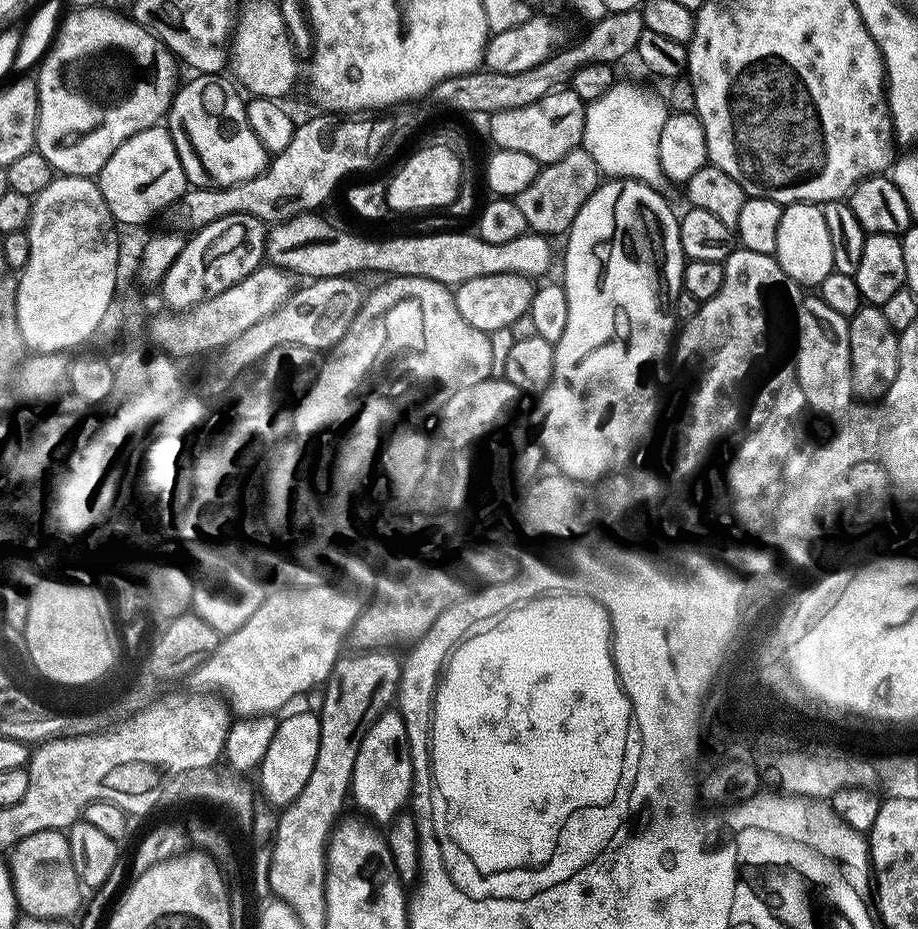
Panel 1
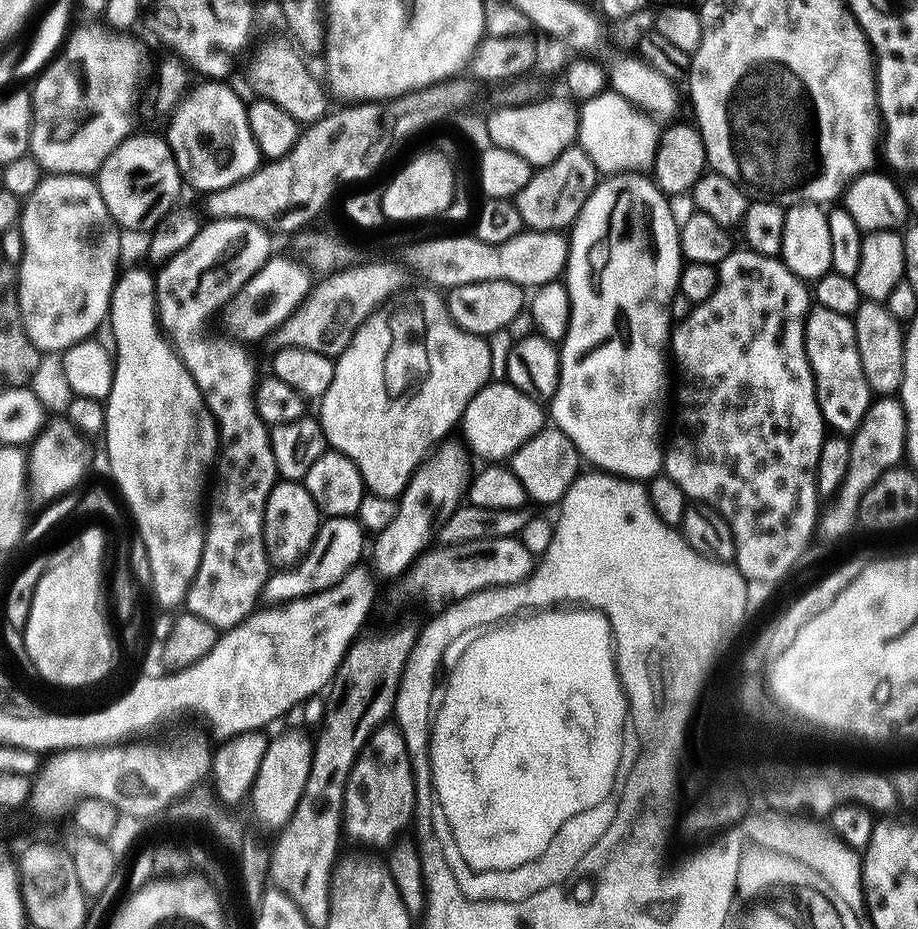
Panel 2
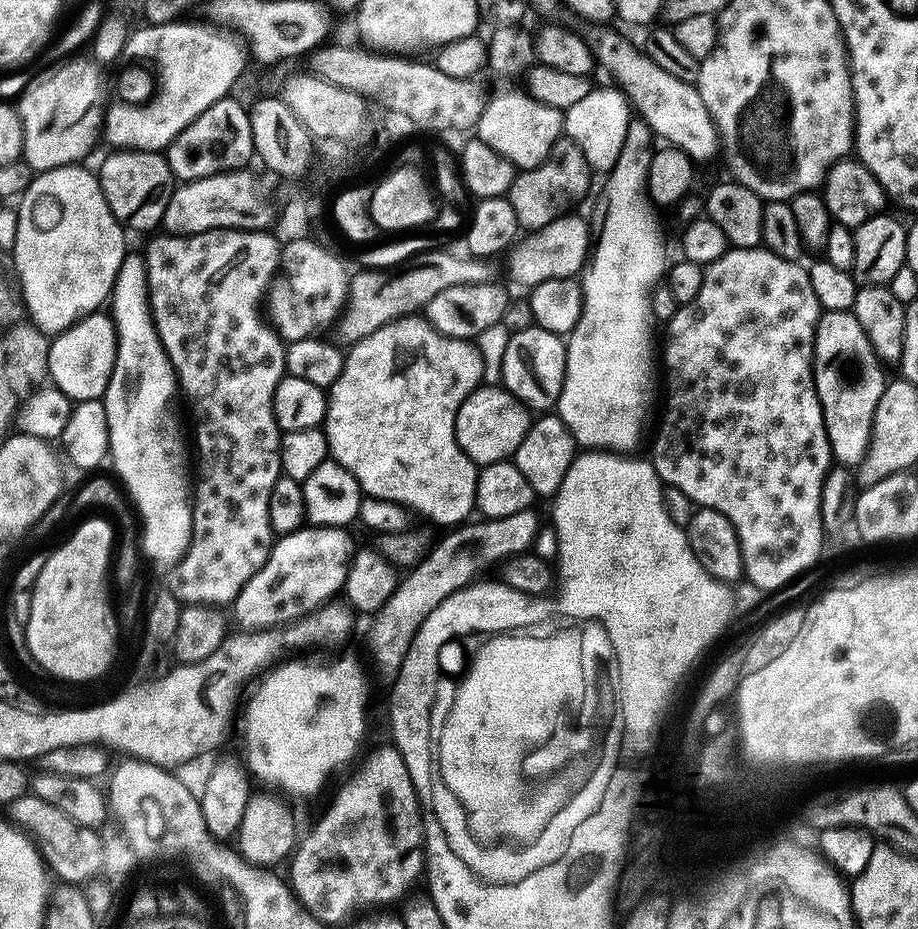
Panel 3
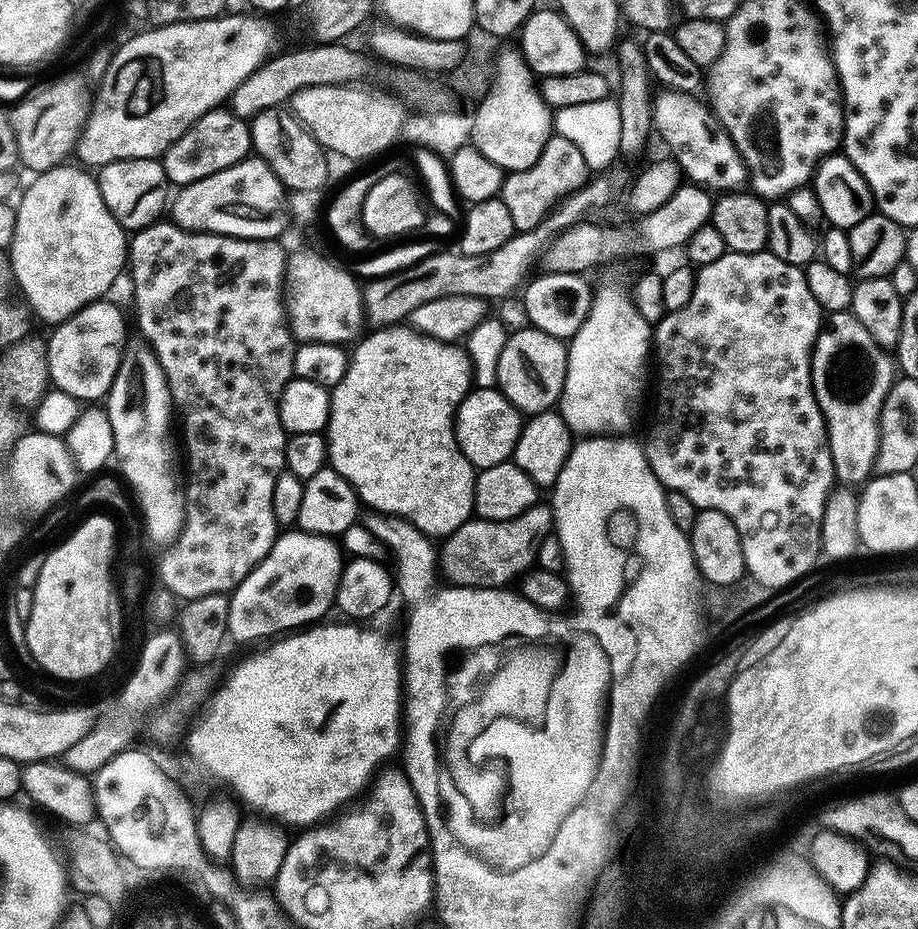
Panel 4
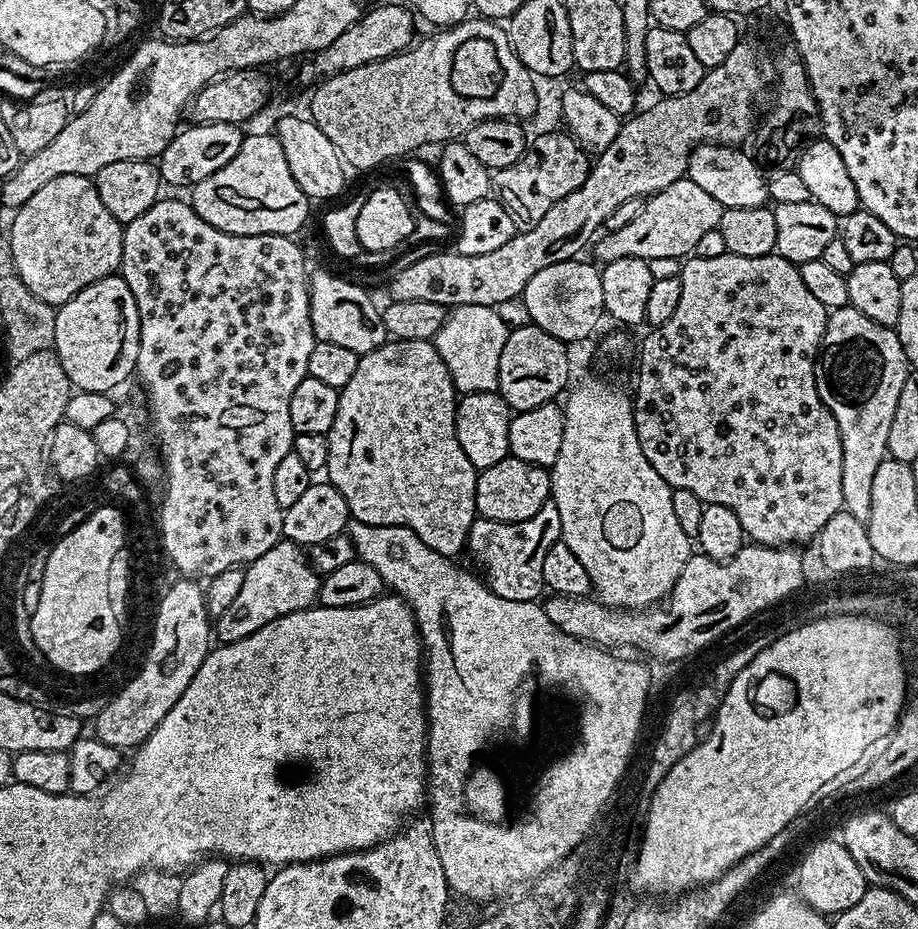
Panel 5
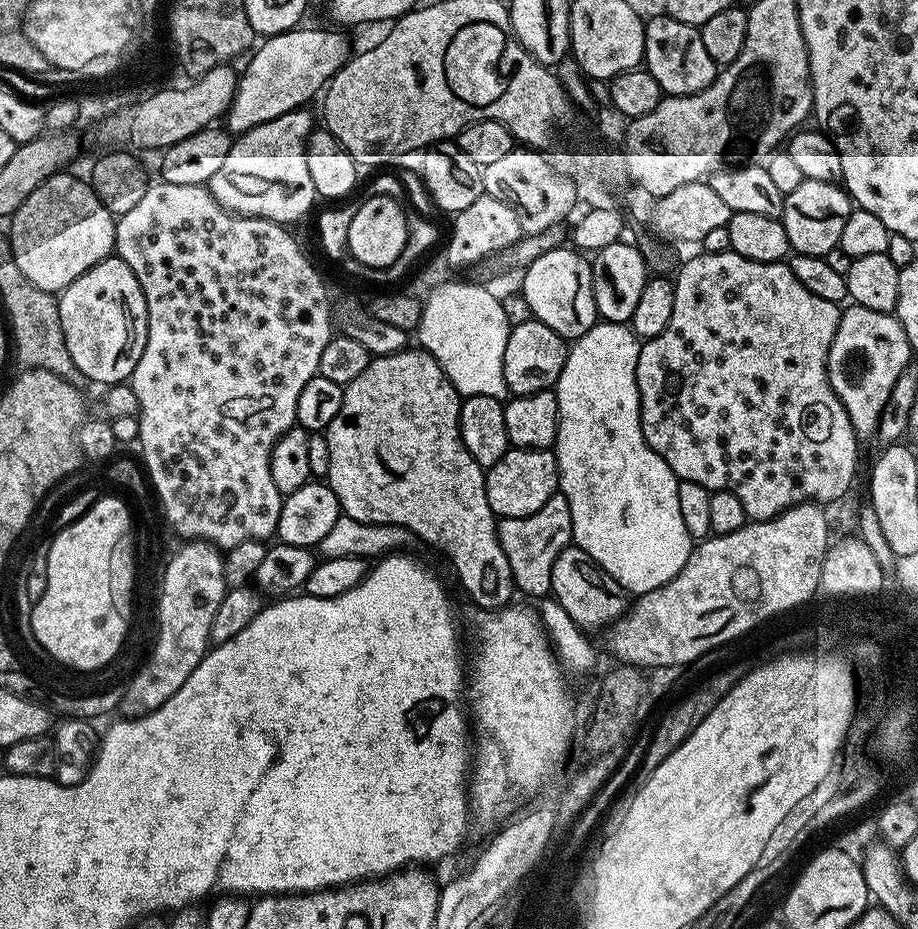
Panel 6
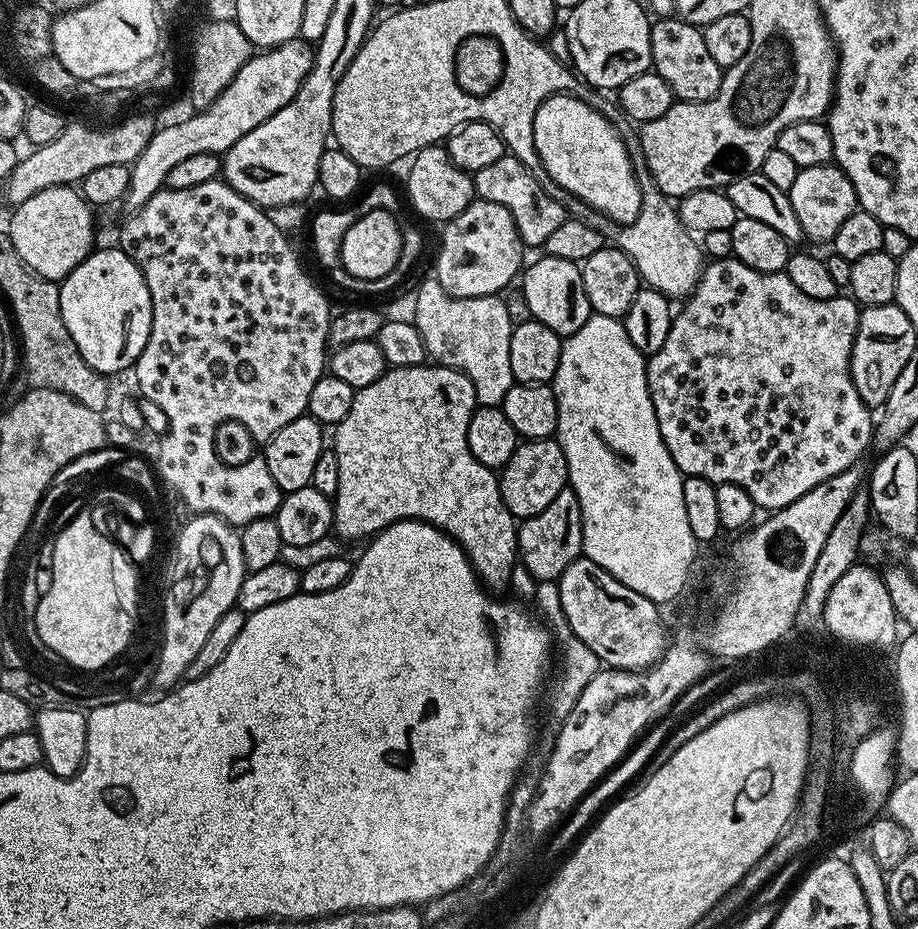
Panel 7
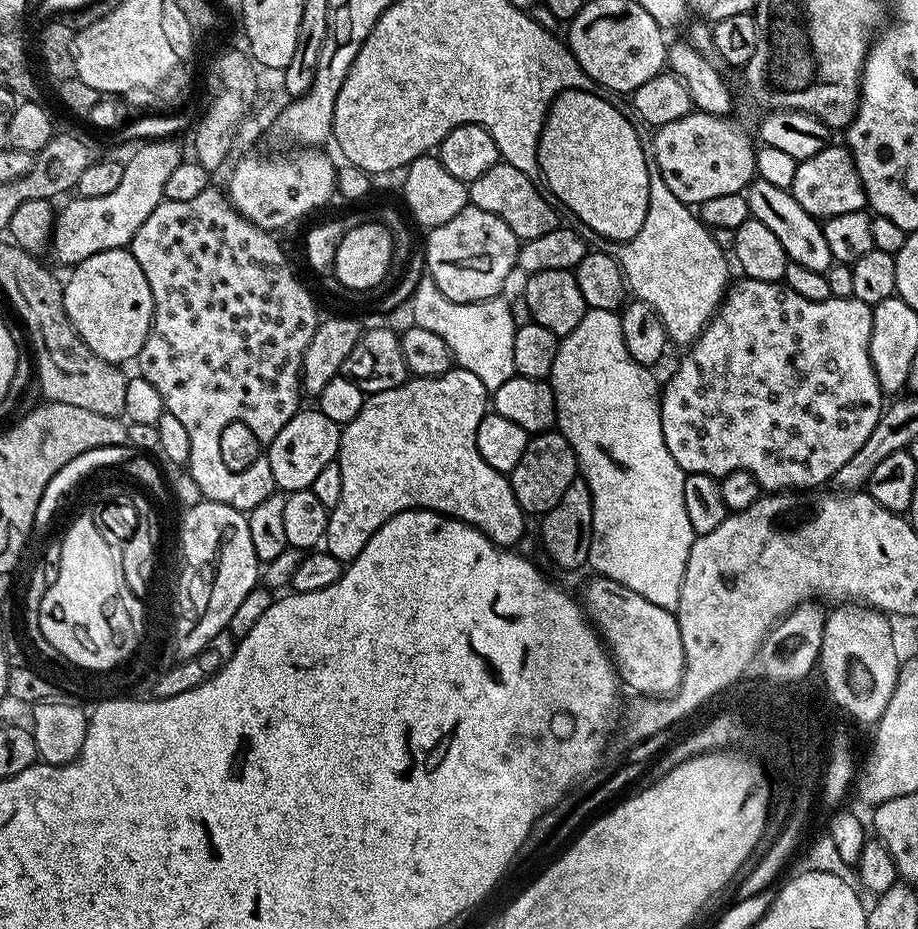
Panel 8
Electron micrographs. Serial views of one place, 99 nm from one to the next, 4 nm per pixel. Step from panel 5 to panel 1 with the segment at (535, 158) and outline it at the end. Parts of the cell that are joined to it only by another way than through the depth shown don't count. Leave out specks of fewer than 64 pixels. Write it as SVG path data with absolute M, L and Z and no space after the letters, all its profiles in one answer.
M578 147L558 162L543 165L534 182L530 182L530 186L526 186L526 190L519 192L514 199L533 233L555 238L559 232L560 235L567 233L574 218L578 218L578 210L586 206L586 202L601 183L602 173L594 158L590 158L590 154L583 147Z

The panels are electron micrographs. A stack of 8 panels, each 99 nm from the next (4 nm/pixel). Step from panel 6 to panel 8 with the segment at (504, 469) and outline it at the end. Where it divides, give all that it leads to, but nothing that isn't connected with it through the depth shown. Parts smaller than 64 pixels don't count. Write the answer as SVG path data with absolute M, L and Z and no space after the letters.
M558 430L535 433L529 439L526 446L526 454L522 454L518 466L510 473L514 498L518 498L518 506L522 506L525 514L536 515L536 518L543 517L566 494L566 490L578 479L578 469L576 466L576 455L566 442L566 438Z

